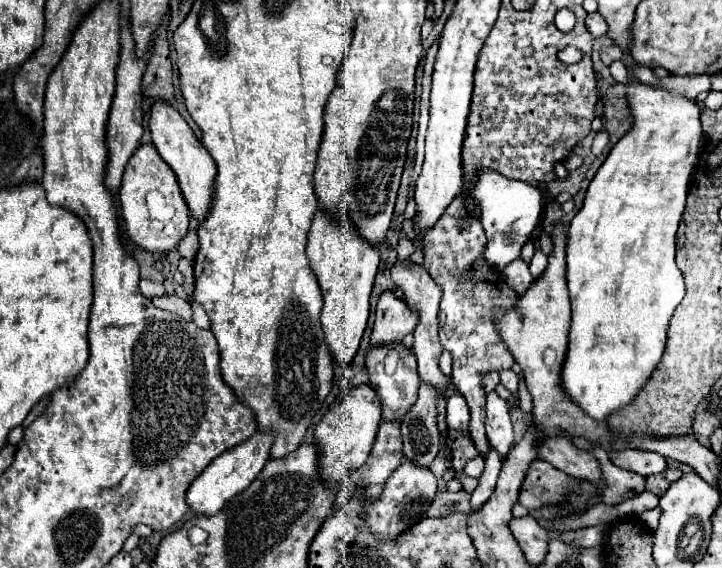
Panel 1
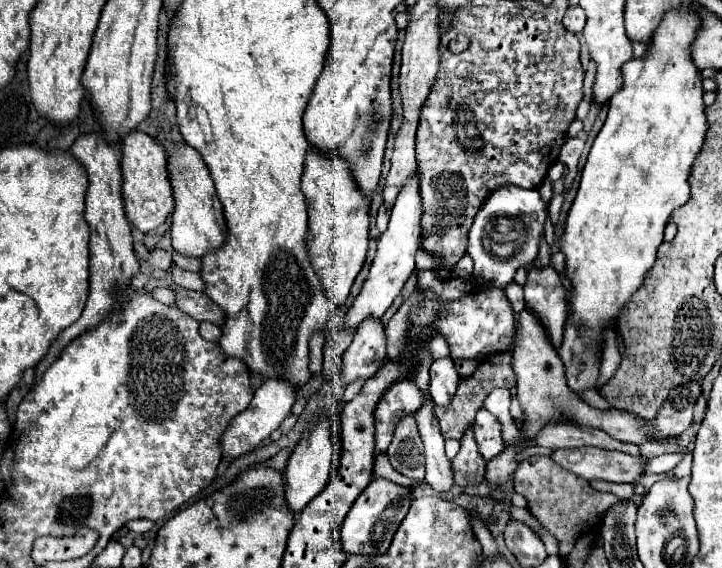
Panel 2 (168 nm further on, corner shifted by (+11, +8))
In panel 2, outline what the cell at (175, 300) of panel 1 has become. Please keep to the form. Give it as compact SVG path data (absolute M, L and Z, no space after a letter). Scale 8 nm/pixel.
M175 289L175 305L191 315L197 321L211 321L215 325L223 323L223 311L219 315L219 307L207 299L205 295L201 295L199 291L191 291L191 289Z

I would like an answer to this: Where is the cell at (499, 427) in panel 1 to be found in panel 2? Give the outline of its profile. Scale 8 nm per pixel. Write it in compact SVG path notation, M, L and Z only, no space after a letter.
M487 409L477 411L475 423L473 423L473 433L475 433L475 441L479 445L479 453L485 461L493 459L495 455L499 455L503 451L505 441L501 437L501 425Z

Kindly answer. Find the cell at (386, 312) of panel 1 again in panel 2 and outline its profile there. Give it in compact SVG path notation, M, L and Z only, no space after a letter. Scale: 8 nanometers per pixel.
M365 319L361 327L357 329L353 343L343 355L341 375L347 383L363 377L373 377L385 359L385 347L387 347L387 335L385 325L381 319Z

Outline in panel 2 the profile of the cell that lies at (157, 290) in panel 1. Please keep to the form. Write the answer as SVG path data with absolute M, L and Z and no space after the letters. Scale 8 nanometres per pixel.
M157 287L157 289L151 289L151 297L165 303L165 305L175 305L173 301L173 293L169 287Z

